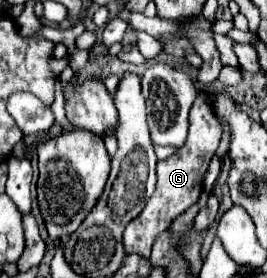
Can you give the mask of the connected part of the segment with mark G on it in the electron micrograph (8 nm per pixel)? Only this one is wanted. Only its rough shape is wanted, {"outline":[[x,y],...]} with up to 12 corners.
{"outline":[[202,91],[184,147],[158,161],[156,191],[124,231],[126,253],[198,201],[222,123]]}

